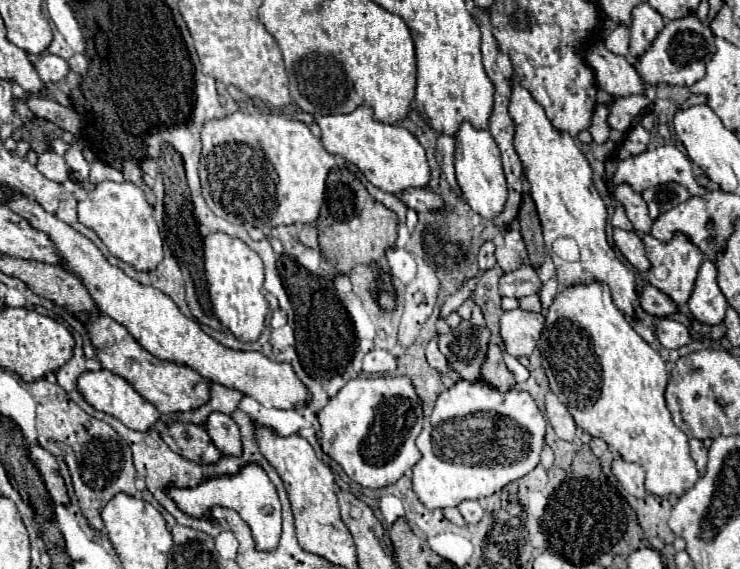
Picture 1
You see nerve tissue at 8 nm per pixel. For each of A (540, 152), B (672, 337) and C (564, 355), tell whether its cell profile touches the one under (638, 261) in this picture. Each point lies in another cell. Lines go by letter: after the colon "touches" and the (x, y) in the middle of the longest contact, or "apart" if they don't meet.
A: touches (632, 269)
B: apart
C: apart

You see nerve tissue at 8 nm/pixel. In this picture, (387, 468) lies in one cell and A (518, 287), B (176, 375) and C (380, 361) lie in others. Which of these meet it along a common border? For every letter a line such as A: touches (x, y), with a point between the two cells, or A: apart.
A: apart
B: apart
C: touches (376, 374)

